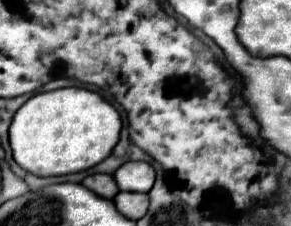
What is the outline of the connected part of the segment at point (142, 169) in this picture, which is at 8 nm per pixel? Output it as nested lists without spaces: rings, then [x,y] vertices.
[[[127,161],[113,173],[121,191],[149,193],[155,183],[155,169],[145,161]]]

